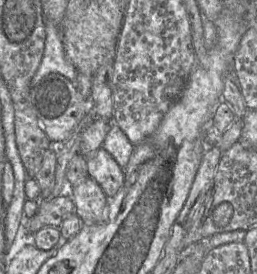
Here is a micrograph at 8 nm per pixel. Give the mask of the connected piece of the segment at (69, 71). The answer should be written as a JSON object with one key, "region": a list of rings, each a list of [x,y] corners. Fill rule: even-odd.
{"region":[[[49,21],[45,22],[45,48],[41,63],[35,72],[31,87],[36,86],[45,76],[50,73],[58,73],[75,83],[78,71],[68,60],[61,41],[61,29]]]}

